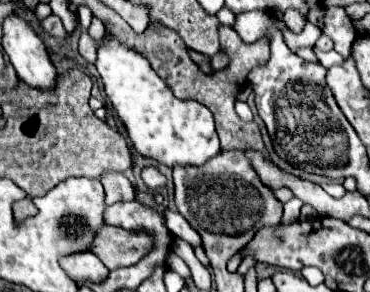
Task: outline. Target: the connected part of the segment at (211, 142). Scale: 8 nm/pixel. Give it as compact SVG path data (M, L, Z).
M109 30L105 32L105 42L97 50L95 66L105 86L107 100L125 124L139 154L173 168L175 164L201 166L221 150L209 108L195 100L175 98L169 86L153 72L149 60L121 44Z

